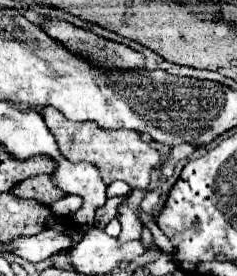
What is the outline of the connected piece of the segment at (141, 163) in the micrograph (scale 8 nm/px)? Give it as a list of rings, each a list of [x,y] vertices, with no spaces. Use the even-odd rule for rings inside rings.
[[[47,106],[43,110],[43,120],[49,132],[55,136],[61,154],[71,162],[87,160],[95,164],[101,170],[105,184],[123,180],[131,188],[147,188],[151,172],[159,170],[165,160],[163,154],[155,150],[147,140],[143,140],[143,136],[135,130],[101,130],[101,126],[97,126],[95,122],[71,122],[53,106]]]

